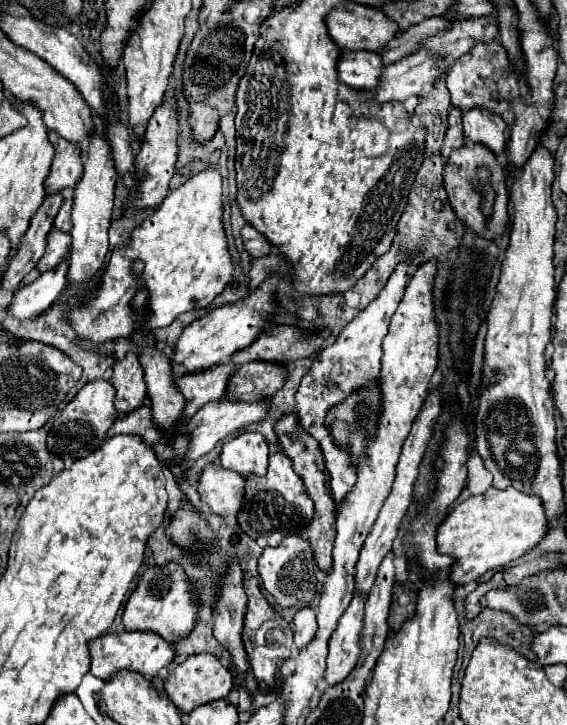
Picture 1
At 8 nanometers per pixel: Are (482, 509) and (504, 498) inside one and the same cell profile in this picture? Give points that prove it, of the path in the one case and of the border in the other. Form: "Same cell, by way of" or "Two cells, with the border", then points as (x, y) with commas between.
Same cell, by way of (492, 505)

